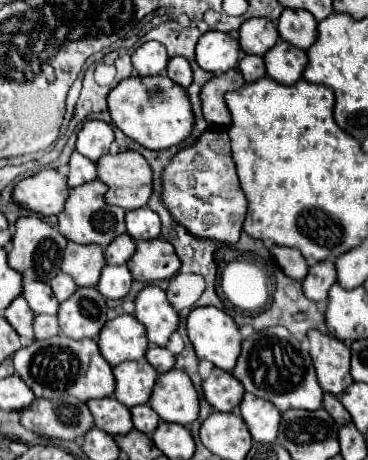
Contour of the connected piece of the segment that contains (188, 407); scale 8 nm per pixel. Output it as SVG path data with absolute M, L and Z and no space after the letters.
M176 368L158 376L148 404L162 422L178 422L182 426L190 426L200 412L200 398L192 380Z

